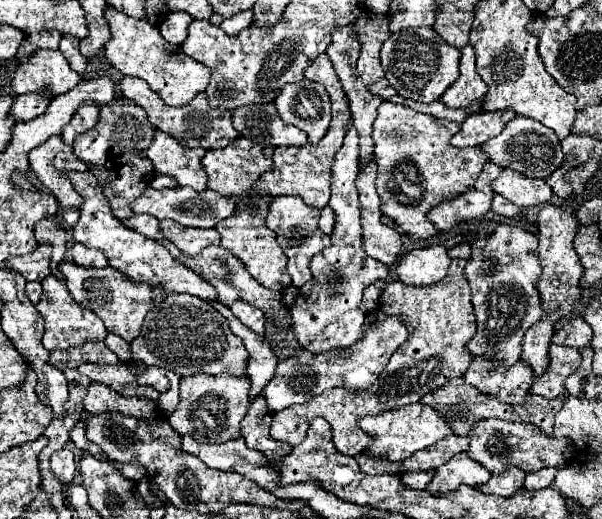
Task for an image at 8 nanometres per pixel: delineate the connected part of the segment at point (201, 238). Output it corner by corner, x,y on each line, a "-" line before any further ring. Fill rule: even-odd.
161,220
159,228
167,240
171,240
185,254
199,254
209,244
219,244
219,232
215,228
187,228
173,220

